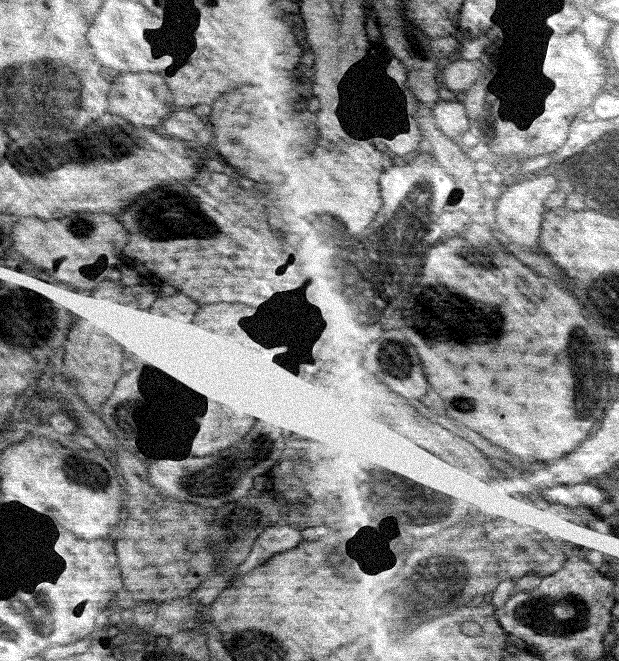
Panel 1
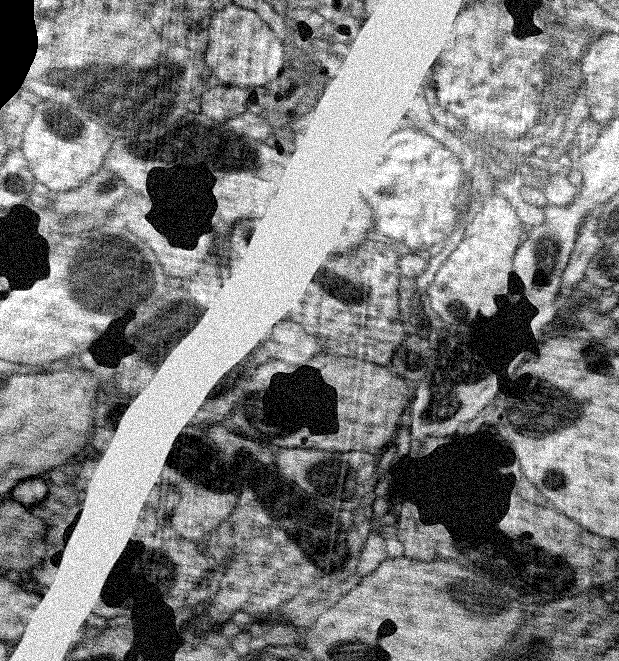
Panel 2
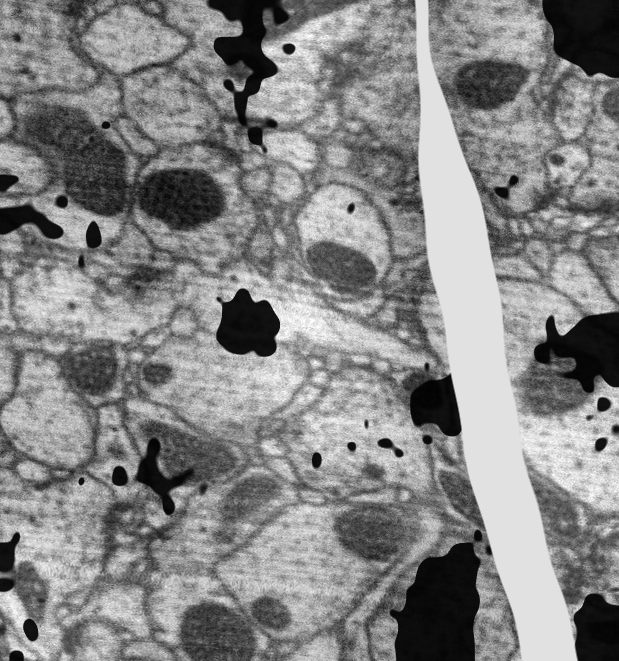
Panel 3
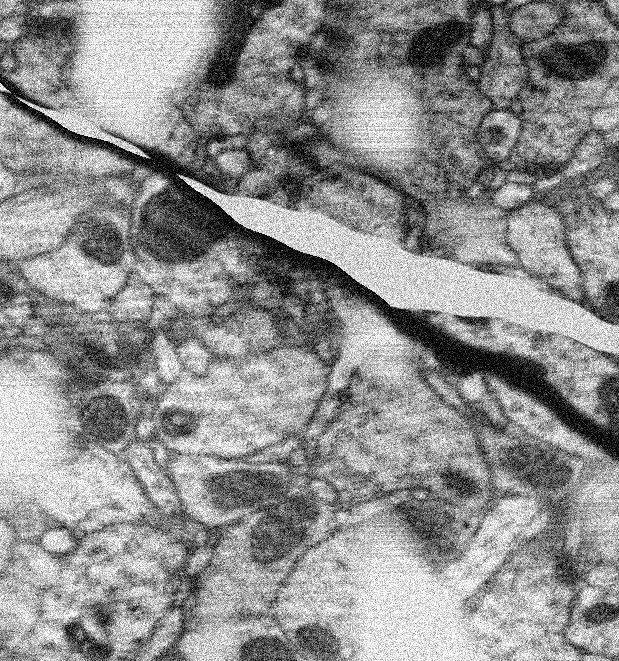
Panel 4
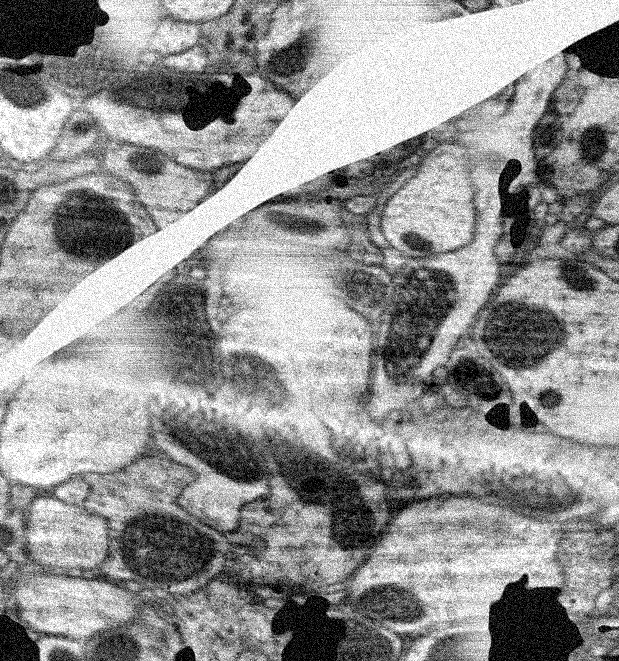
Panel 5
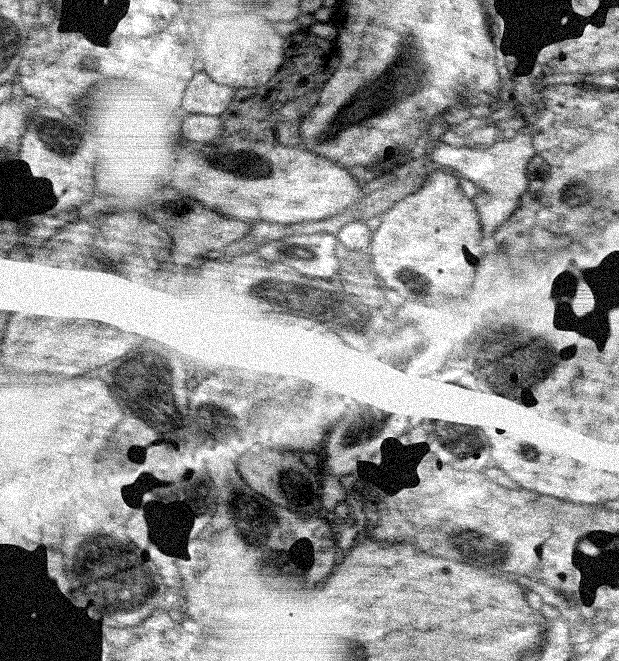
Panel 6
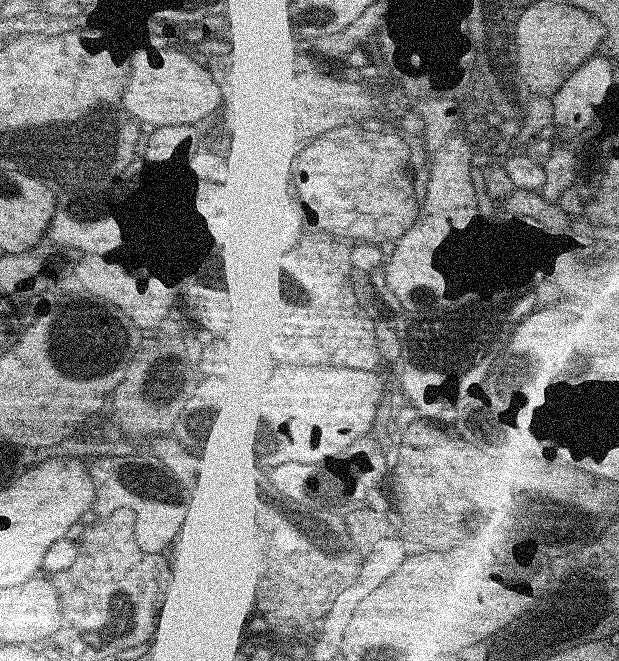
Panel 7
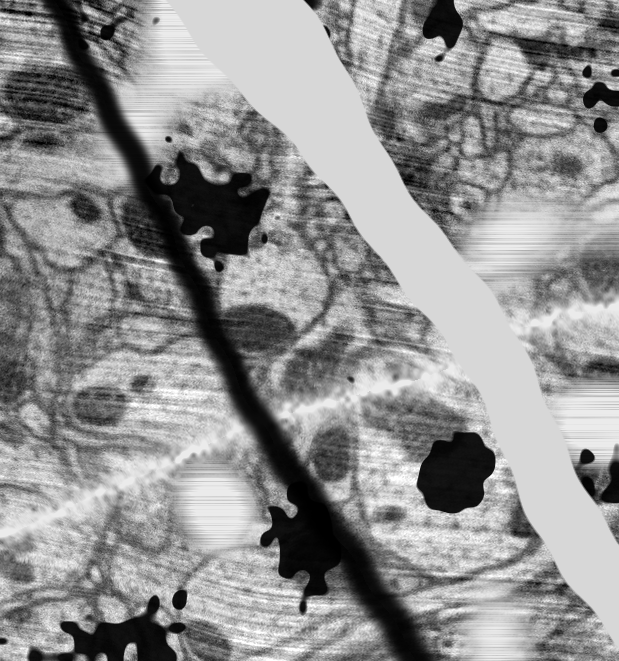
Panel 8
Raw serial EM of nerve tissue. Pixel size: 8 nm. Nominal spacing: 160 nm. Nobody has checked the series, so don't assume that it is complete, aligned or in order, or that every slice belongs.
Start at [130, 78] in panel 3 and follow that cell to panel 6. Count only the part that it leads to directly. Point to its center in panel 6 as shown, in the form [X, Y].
[204, 97]

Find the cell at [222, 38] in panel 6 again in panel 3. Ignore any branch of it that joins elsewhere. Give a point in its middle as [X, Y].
[127, 38]

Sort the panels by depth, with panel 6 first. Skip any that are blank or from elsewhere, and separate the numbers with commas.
6, 5, 2, 7, 1, 8, 4, 3

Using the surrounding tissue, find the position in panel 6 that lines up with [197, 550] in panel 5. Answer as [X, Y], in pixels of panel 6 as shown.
[133, 583]

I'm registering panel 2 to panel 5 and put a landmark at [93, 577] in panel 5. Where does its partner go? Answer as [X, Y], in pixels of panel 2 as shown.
[40, 586]

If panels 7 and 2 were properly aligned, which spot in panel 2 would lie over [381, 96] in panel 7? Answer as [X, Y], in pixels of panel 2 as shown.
[439, 103]

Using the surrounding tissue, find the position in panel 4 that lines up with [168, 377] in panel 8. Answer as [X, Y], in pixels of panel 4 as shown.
[239, 391]

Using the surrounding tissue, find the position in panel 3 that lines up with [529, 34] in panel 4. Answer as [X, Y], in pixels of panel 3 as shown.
[606, 81]

